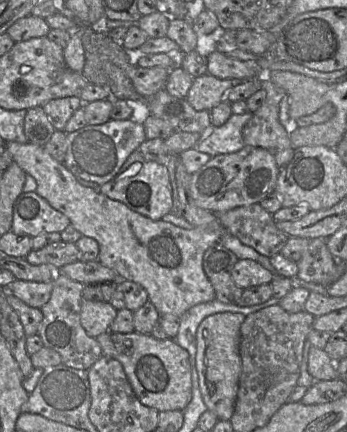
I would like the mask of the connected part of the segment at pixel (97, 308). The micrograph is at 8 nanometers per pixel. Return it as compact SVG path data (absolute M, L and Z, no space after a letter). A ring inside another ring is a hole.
M83 300L80 312L82 327L90 337L97 337L109 330L118 310L109 302Z

